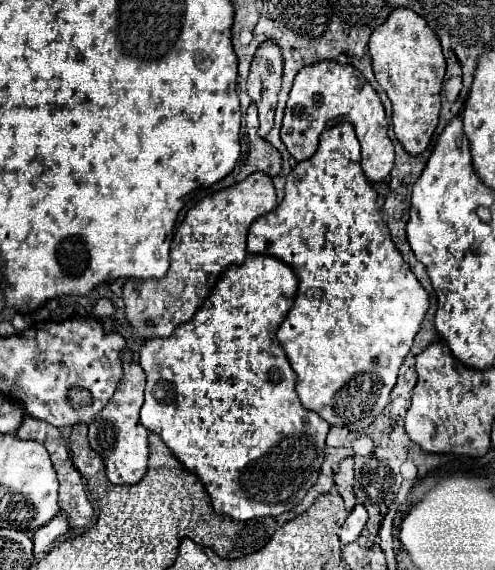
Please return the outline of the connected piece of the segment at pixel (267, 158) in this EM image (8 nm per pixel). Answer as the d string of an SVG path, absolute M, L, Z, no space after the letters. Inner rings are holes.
M250 103L250 107L248 107L248 111L246 111L246 133L248 133L248 159L246 159L246 163L244 163L244 167L242 167L242 175L240 175L240 179L244 177L244 175L250 175L250 173L254 173L254 171L260 171L260 173L266 173L268 177L276 177L278 173L280 173L280 169L282 169L282 157L280 157L280 151L274 147L274 145L270 145L266 139L262 139L262 137L258 137L258 115L256 115L256 105L254 103Z

